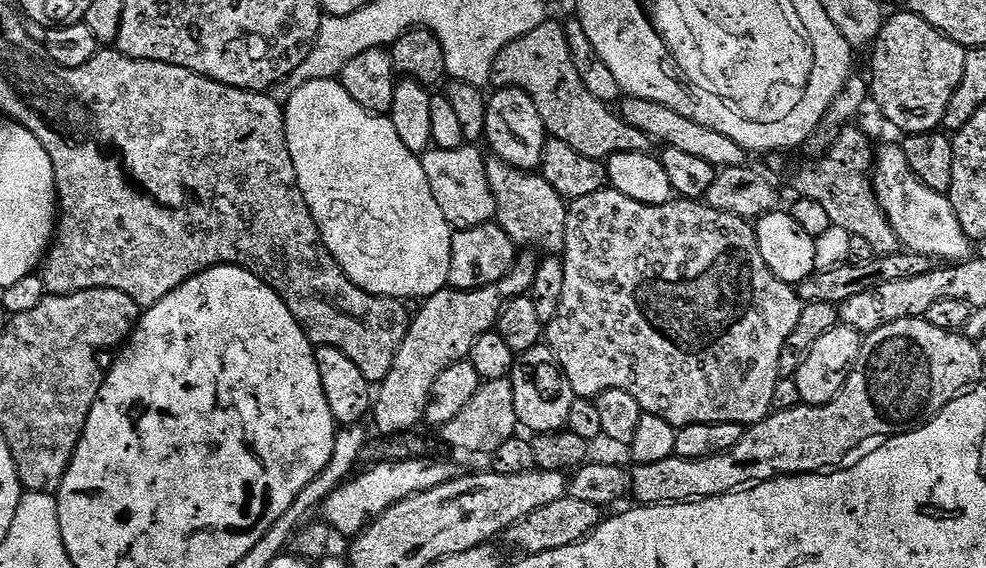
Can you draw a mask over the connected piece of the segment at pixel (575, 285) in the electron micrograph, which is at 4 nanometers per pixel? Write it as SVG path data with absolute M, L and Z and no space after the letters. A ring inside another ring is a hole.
M606 186L600 192L586 194L586 198L578 198L568 204L568 217L566 218L566 238L564 239L564 251L562 253L564 269L566 270L566 282L562 286L562 302L558 302L558 314L546 326L546 346L558 358L570 386L574 390L576 397L595 398L602 395L606 390L626 390L634 394L634 398L640 403L640 408L645 414L666 418L678 430L690 426L691 424L743 424L751 426L762 422L772 412L774 402L774 386L782 379L780 375L780 359L782 358L782 346L786 346L786 338L794 331L794 326L798 326L798 318L802 318L804 301L800 298L800 293L793 285L782 282L772 273L770 266L766 266L766 258L762 258L762 250L758 250L758 238L755 227L749 221L738 218L734 214L726 214L722 210L714 210L706 202L700 200L685 200L683 198L673 198L665 205L643 205L628 198L626 194L617 192L615 188Z

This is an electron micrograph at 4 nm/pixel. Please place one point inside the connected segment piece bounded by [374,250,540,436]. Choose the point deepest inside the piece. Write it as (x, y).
(443, 331)

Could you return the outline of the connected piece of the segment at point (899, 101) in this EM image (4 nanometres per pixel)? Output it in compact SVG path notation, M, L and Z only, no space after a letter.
M901 10L885 19L870 55L870 100L877 110L900 134L937 131L944 123L946 106L950 106L958 82L962 82L966 49L918 14Z

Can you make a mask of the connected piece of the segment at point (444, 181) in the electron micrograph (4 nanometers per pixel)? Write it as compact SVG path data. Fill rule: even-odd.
M465 146L458 150L433 147L422 156L430 190L434 190L434 202L438 202L453 230L491 224L496 219L494 190L490 190L490 178L486 178L488 160L476 148L479 147Z

